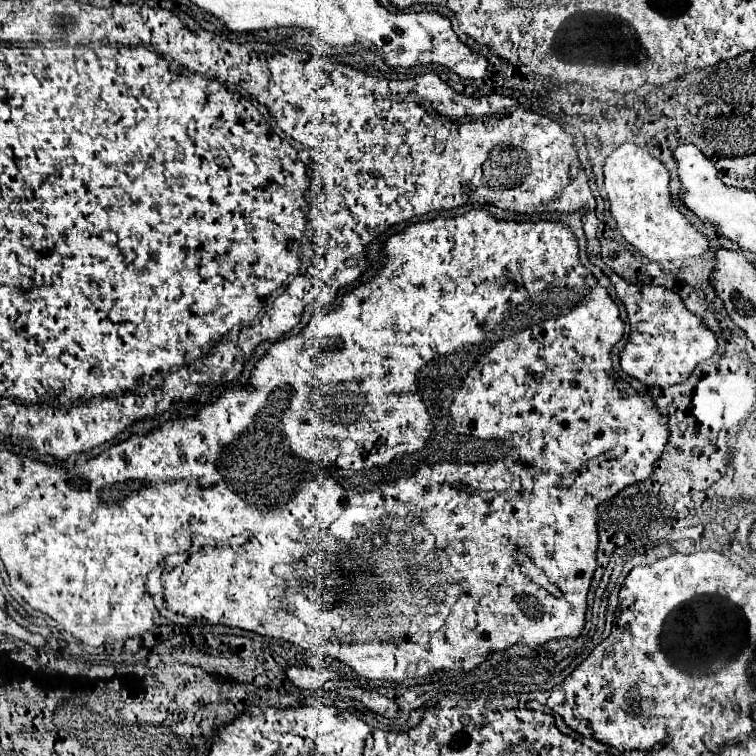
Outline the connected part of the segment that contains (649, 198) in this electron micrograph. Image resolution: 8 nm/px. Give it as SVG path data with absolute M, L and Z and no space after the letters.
M626 143L618 147L604 165L604 187L610 199L610 213L622 237L650 261L674 261L698 257L708 249L704 239L688 219L670 203L670 175L664 165L640 147Z

